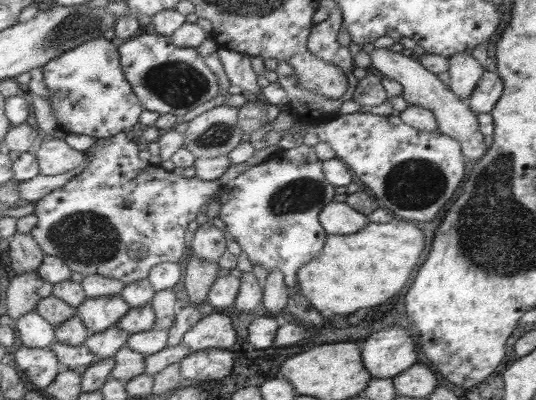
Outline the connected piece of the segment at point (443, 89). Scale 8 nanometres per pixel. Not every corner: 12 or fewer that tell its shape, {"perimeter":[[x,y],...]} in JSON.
{"perimeter":[[373,48],[370,70],[431,111],[467,161],[488,150],[477,116],[415,58]]}

